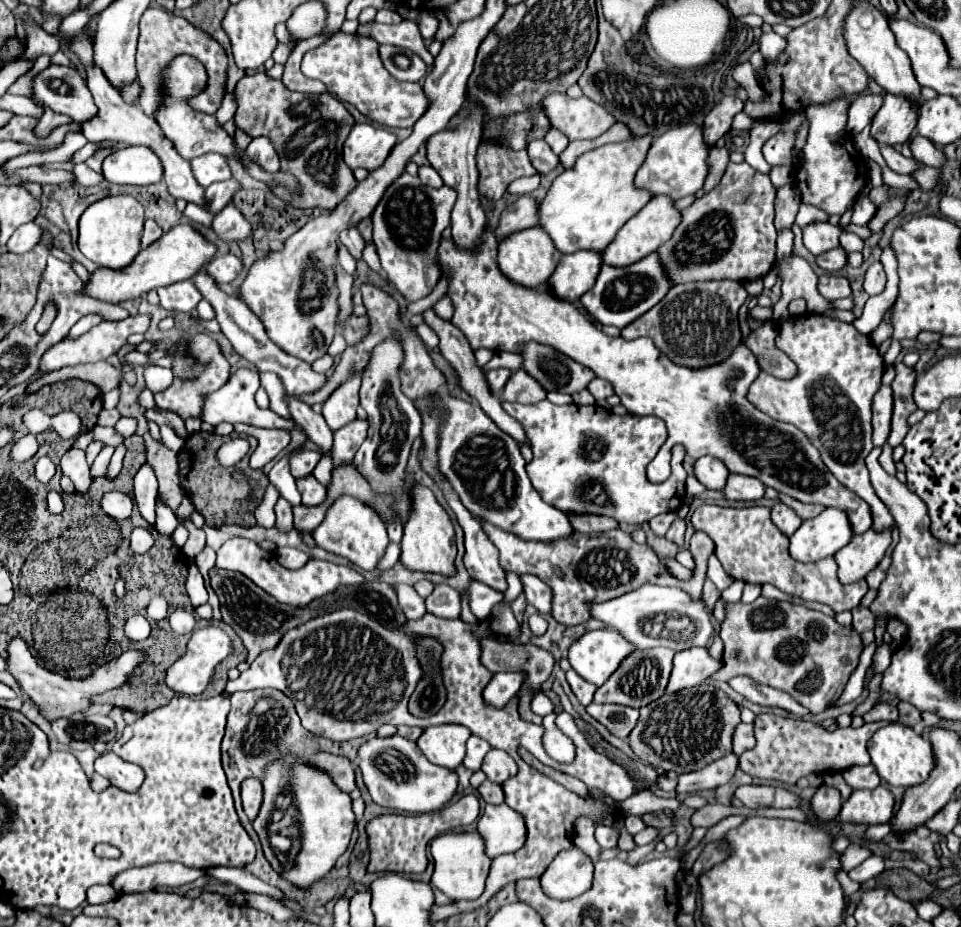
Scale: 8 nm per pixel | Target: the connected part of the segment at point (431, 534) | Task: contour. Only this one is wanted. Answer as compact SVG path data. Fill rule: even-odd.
M420 483L414 485L410 495L412 495L412 513L410 513L410 519L404 523L404 537L400 541L400 547L402 547L400 563L410 571L454 577L456 575L456 565L454 565L456 535L448 513L438 505L434 493Z

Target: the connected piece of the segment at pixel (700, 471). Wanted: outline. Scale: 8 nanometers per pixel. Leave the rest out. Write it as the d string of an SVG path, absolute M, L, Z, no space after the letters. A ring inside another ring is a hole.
M700 457L694 463L694 475L706 489L720 491L726 485L728 473L730 471L726 469L726 465L714 457Z

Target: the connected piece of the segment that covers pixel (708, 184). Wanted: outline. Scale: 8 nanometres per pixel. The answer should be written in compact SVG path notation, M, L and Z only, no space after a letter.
M718 147L710 149L710 155L708 155L708 177L704 181L704 191L706 193L712 191L720 183L724 171L726 171L726 165L728 165L728 153L730 153L730 149L718 149Z

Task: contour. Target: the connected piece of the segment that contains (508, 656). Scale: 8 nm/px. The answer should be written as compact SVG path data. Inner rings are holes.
M482 639L482 663L492 671L492 673L498 673L498 671L526 671L528 673L526 681L521 686L518 692L519 706L518 711L520 716L525 721L542 724L542 717L534 714L531 710L530 703L534 693L540 691L542 683L552 675L552 669L554 669L554 659L548 651L540 649L540 647L534 647L534 645L520 645L520 643L498 643L496 639Z

